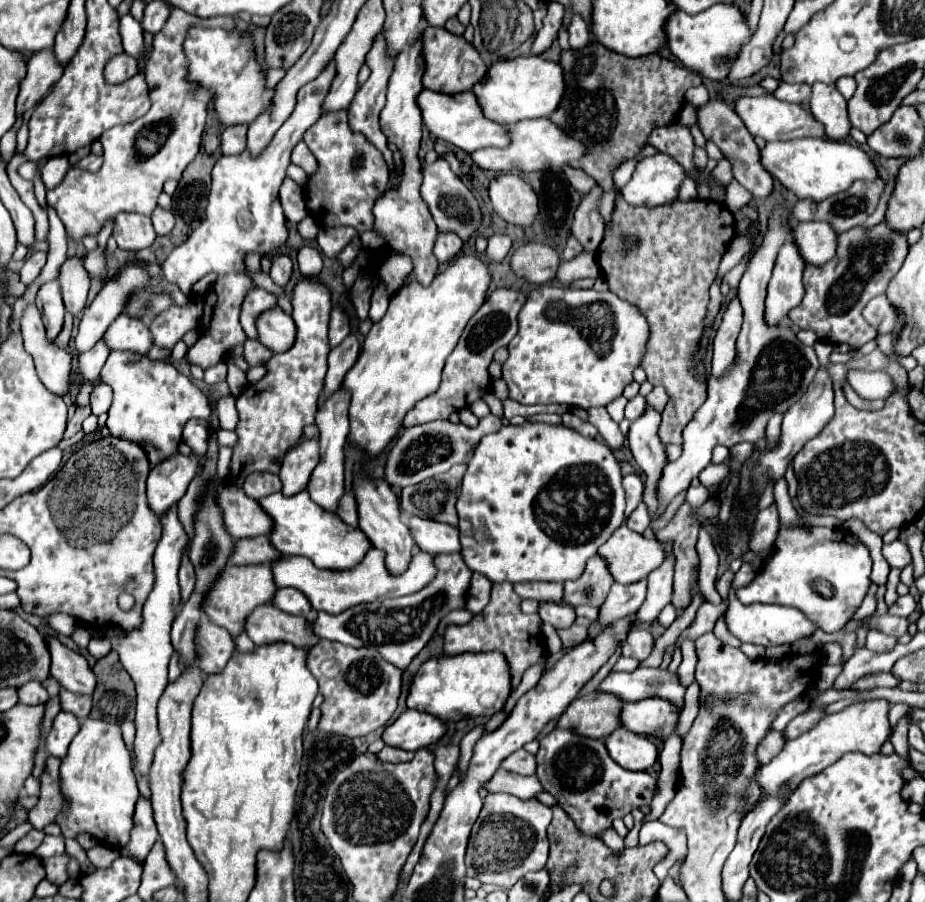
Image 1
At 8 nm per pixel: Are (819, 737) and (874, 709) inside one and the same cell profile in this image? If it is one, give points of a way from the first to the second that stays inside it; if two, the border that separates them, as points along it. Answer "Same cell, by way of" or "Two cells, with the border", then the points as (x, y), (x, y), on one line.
Same cell, by way of (852, 724)

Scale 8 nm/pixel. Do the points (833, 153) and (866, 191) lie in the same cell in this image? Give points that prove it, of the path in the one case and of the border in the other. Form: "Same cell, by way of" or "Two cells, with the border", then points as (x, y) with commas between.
Two cells, with the border (798, 199), (812, 198), (814, 201), (821, 201), (841, 192), (846, 192), (855, 182), (880, 179)

